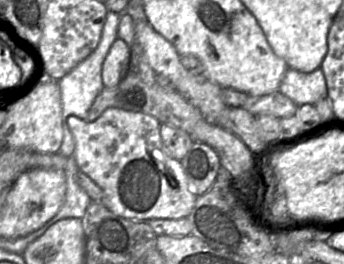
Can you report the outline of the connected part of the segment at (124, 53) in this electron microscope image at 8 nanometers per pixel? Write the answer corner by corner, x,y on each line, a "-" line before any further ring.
116,39
102,65
102,82
106,88
117,86
126,76
129,68
131,51
128,44

